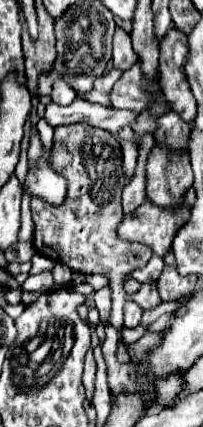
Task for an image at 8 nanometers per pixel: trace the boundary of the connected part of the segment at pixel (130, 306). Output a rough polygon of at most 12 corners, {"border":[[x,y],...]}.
{"border":[[134,301],[124,305],[124,327],[140,325],[142,309]]}

